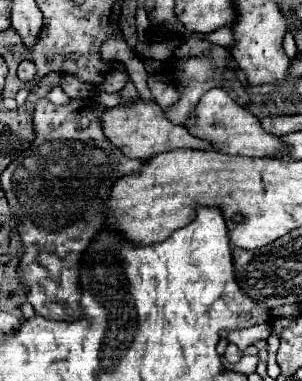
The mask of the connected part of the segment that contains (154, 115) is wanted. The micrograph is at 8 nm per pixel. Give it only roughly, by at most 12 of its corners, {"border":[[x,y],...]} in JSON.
{"border":[[154,102],[107,109],[104,134],[124,156],[208,150]]}

